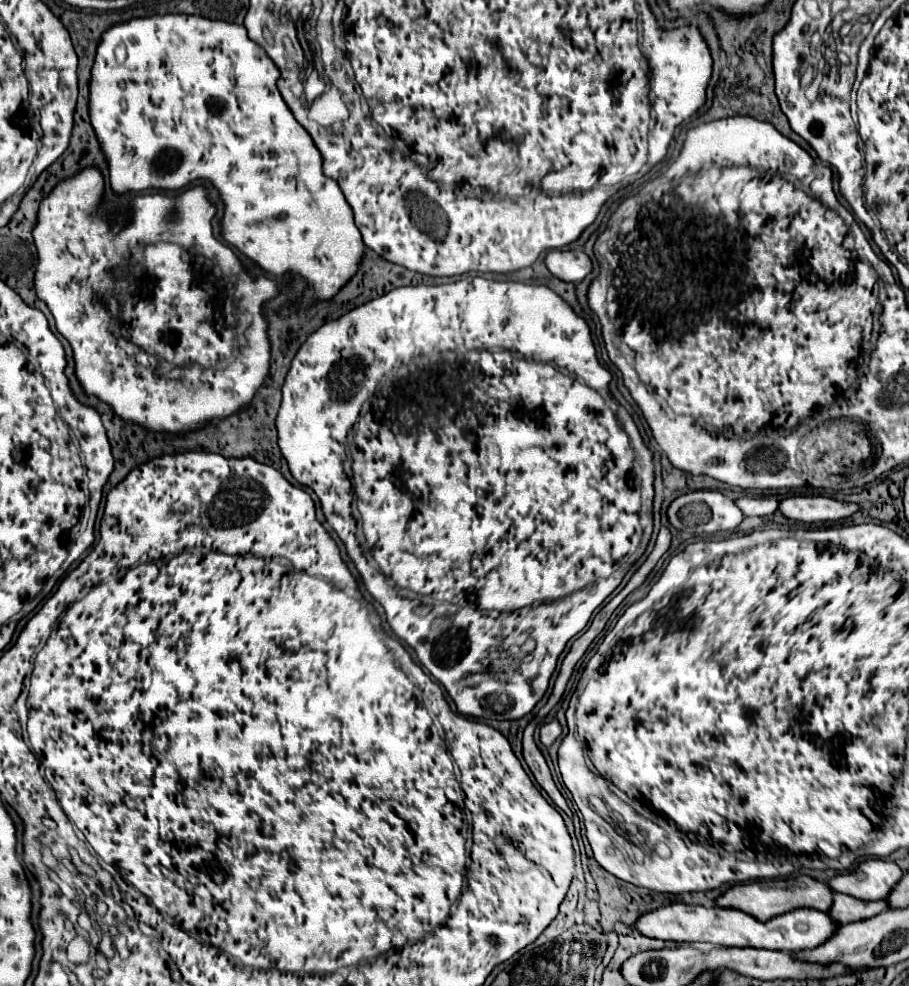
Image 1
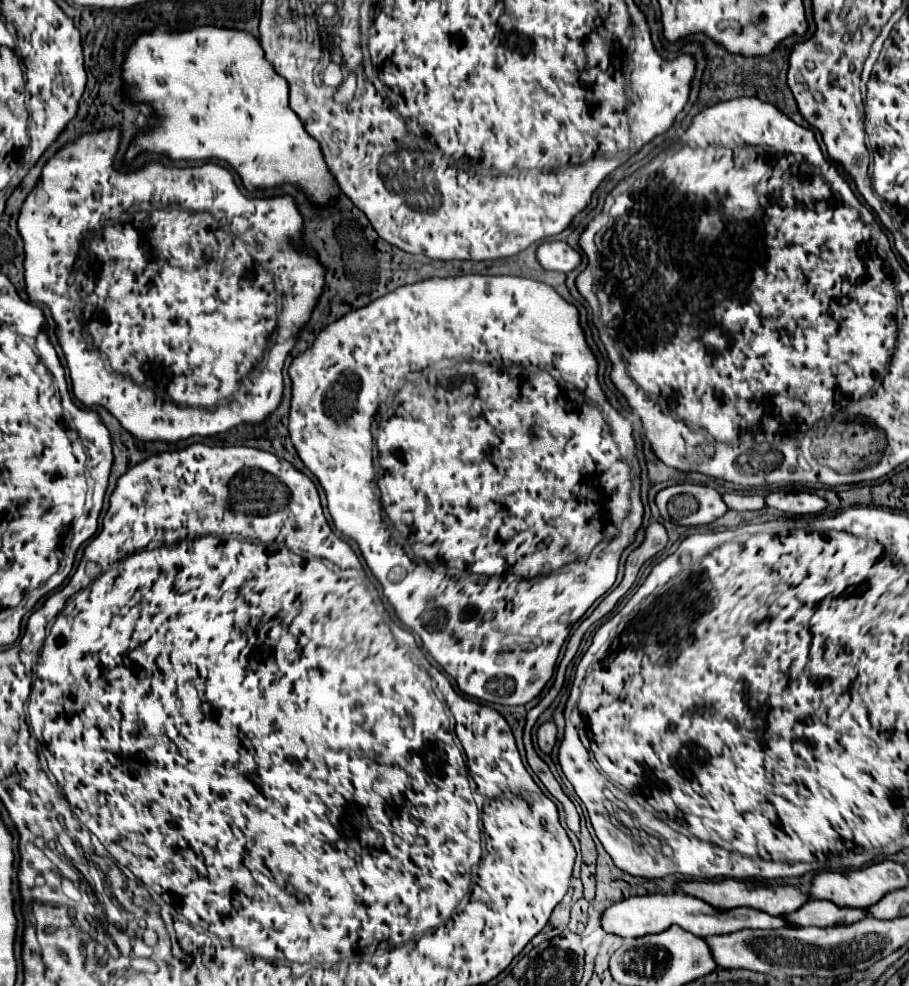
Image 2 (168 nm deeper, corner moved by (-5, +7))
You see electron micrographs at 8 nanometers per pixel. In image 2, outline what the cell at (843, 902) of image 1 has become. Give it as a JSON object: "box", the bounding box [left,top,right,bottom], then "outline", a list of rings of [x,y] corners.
{"box":[781,900,867,926],"outline":[[[809,900],[805,902],[805,906],[801,906],[801,910],[795,910],[793,914],[783,914],[781,918],[785,918],[789,922],[789,926],[835,926],[835,924],[853,924],[859,922],[867,916],[865,910],[857,910],[857,908],[839,908],[833,902],[825,902],[825,900]]]}

